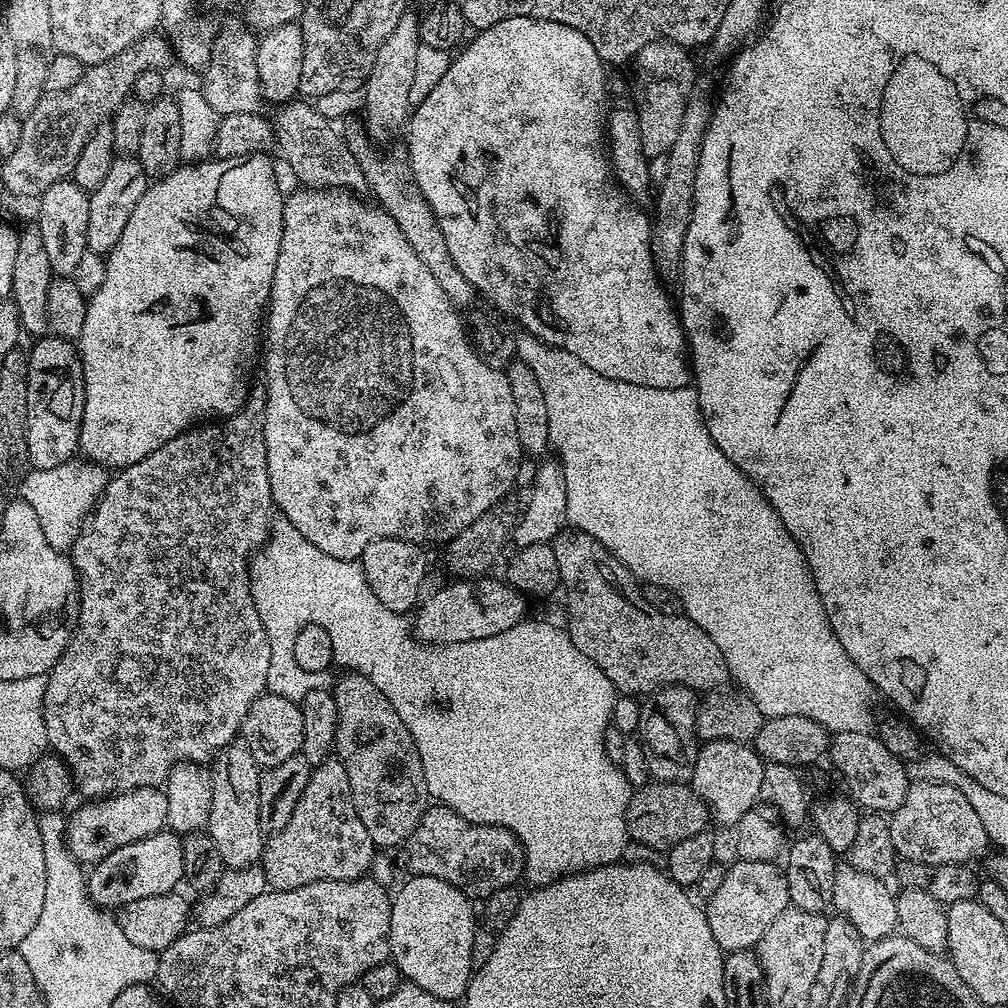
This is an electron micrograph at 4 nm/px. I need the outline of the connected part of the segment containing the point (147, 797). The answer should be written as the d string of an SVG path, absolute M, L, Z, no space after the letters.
M160 786L118 792L114 796L83 803L82 806L72 817L67 817L64 841L68 843L73 858L84 866L94 865L114 850L161 831L168 823L166 791Z

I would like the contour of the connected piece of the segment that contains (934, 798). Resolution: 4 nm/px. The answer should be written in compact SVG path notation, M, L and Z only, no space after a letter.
M929 780L909 783L906 802L891 813L888 825L897 857L913 864L968 864L971 856L983 857L990 848L986 826L974 806L966 802L962 790L949 784Z

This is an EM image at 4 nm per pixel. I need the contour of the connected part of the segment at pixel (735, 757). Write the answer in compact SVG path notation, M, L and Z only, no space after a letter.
M705 740L700 744L700 753L698 758L694 762L694 774L690 781L692 789L694 789L700 797L704 799L704 804L708 808L711 819L716 820L720 824L730 824L730 826L739 825L740 819L747 811L750 811L753 807L758 804L760 800L760 791L762 790L762 774L764 773L765 761L762 759L759 752L756 751L755 747L749 746L747 743L740 743L734 740Z

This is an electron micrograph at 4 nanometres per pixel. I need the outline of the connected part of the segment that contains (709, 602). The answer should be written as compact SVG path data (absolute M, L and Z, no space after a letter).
M521 331L517 335L517 360L522 360L530 366L530 370L534 370L534 378L538 378L539 384L542 386L542 394L546 394L546 411L550 413L550 441L554 445L555 455L558 457L565 470L566 480L566 514L567 523L574 528L580 528L586 534L590 534L598 542L602 542L602 546L606 546L606 550L618 557L625 566L632 571L632 575L637 580L644 584L665 584L670 590L674 590L674 594L678 594L678 598L682 598L682 606L684 607L683 615L689 616L702 630L706 630L706 634L710 634L710 638L714 638L714 646L718 646L718 650L722 650L722 654L728 663L728 670L733 681L737 680L739 687L746 692L753 701L758 705L765 717L769 716L785 716L786 714L802 714L806 718L814 718L814 722L818 722L828 729L829 733L835 734L838 732L872 732L874 728L874 720L872 724L872 695L874 689L872 683L866 678L866 674L862 674L862 670L858 670L858 666L846 654L846 650L842 650L842 642L838 642L838 638L834 634L834 630L828 621L828 612L824 609L824 604L820 600L820 595L816 589L816 584L812 580L812 573L808 571L808 564L804 560L802 550L798 546L798 542L794 542L794 538L790 534L790 530L786 530L786 526L782 522L782 518L774 510L774 506L764 497L764 493L757 488L751 478L742 470L738 470L738 466L734 466L734 462L730 462L730 458L726 458L726 454L722 454L722 450L718 450L718 446L714 442L714 438L710 438L710 434L704 425L704 416L700 412L700 403L696 397L695 387L687 388L651 388L650 386L634 386L630 382L618 382L614 378L606 378L602 374L598 374L598 370L590 370L590 366L586 366L586 362L582 362L582 358L574 358L574 354L570 354L561 348L550 346L546 342L542 342L534 334Z

